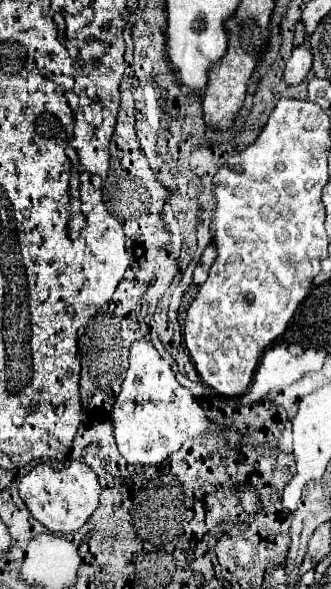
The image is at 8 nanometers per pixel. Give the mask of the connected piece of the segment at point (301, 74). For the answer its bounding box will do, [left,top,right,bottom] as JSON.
[283,45,313,85]

